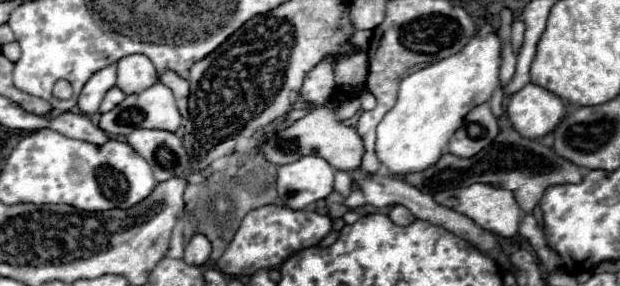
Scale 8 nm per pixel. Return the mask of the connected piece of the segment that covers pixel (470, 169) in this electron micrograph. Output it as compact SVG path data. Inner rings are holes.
M505 129L497 135L493 145L489 145L487 149L483 149L481 153L477 153L471 159L461 159L461 157L447 153L433 167L419 171L419 173L409 173L403 179L409 185L413 185L429 195L433 195L435 189L445 191L451 187L457 189L457 187L465 187L465 185L473 185L473 183L489 183L489 185L513 191L515 199L519 201L519 207L527 213L531 213L533 207L539 203L543 191L549 185L579 183L581 177L583 177L581 169L577 165L573 165L571 161L559 157L553 149L543 147L539 141L521 137L515 129Z

